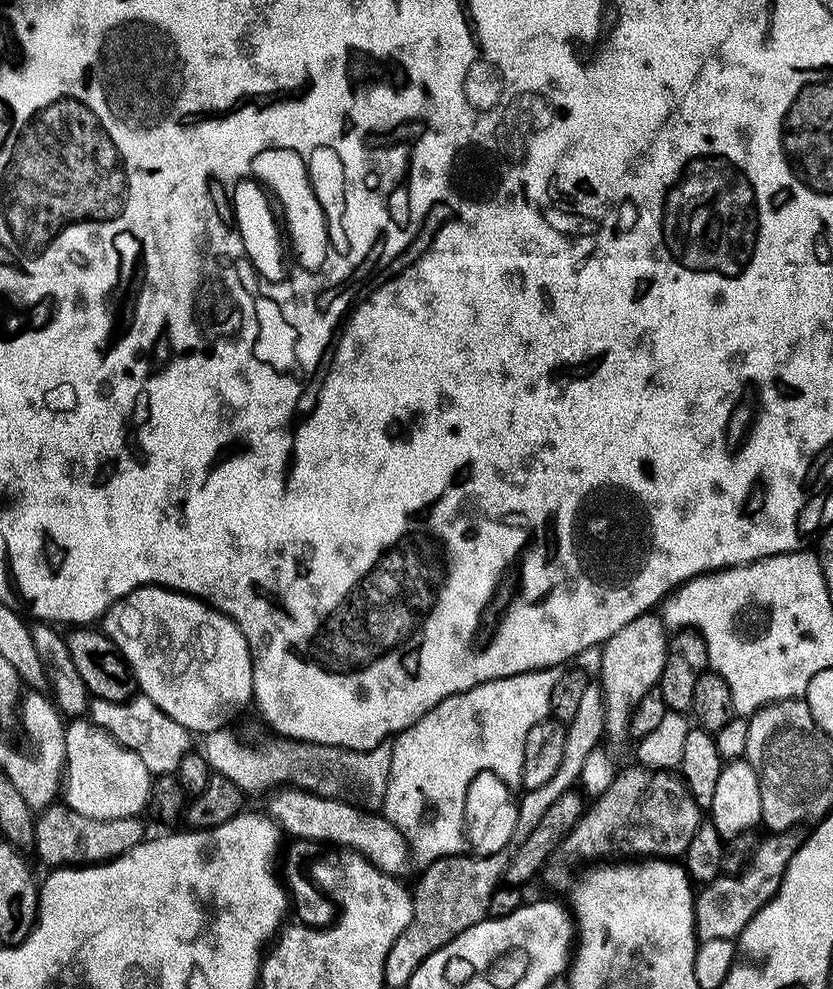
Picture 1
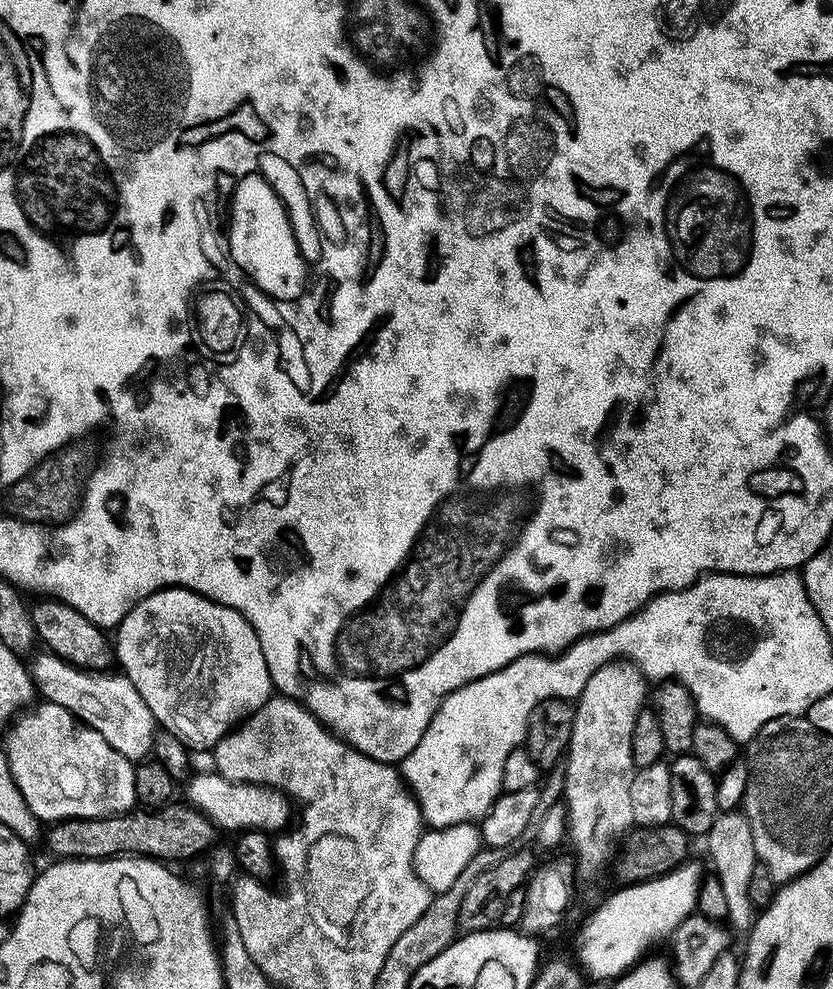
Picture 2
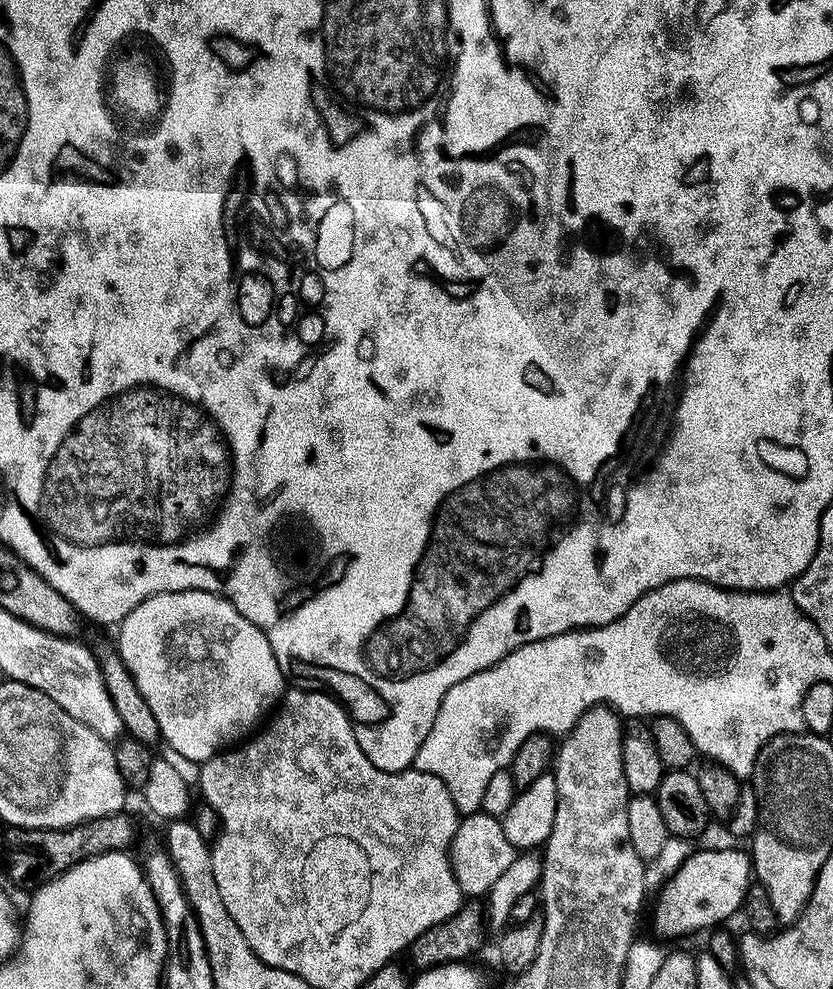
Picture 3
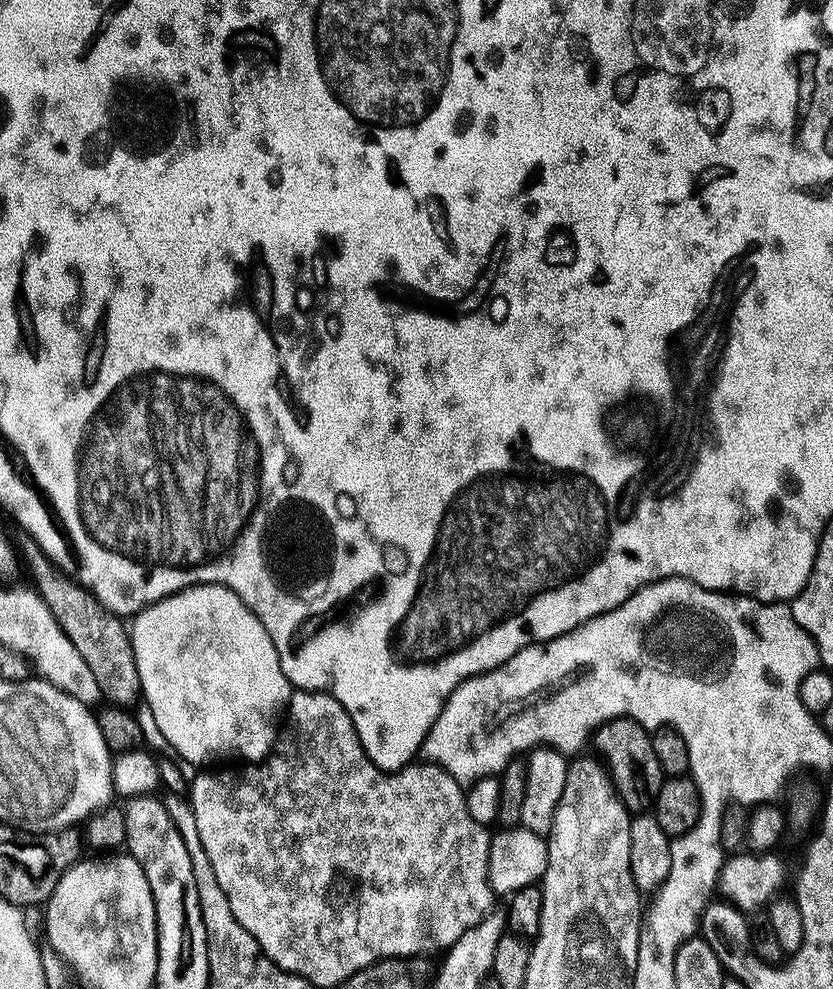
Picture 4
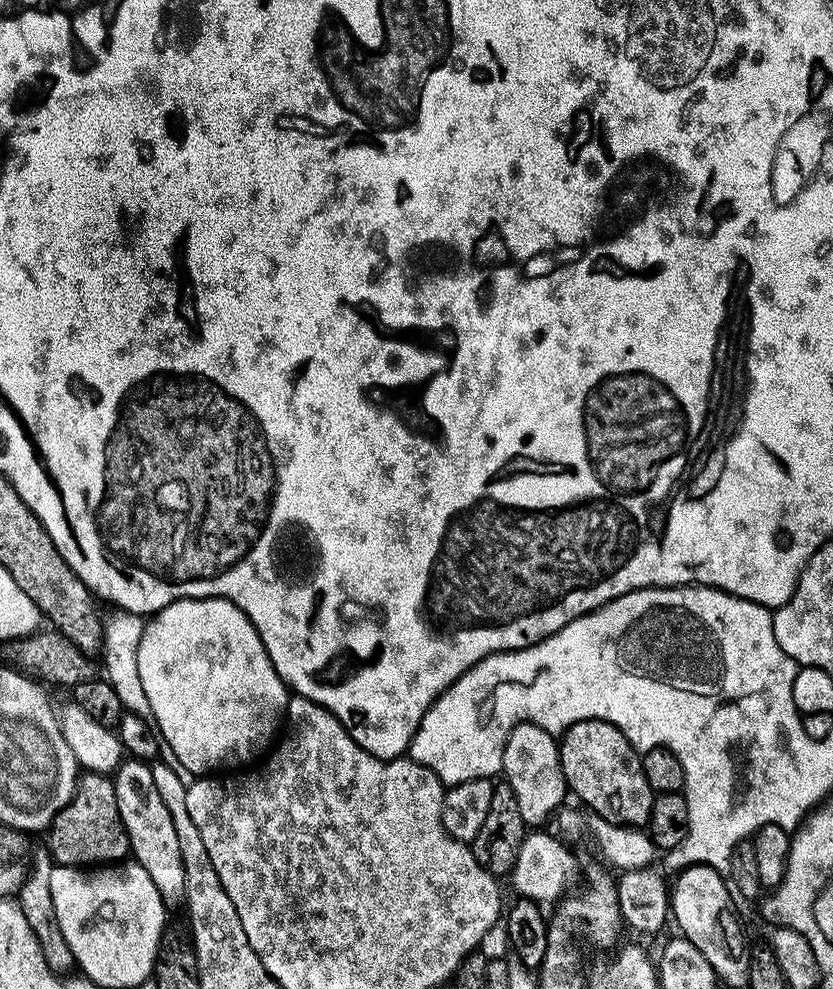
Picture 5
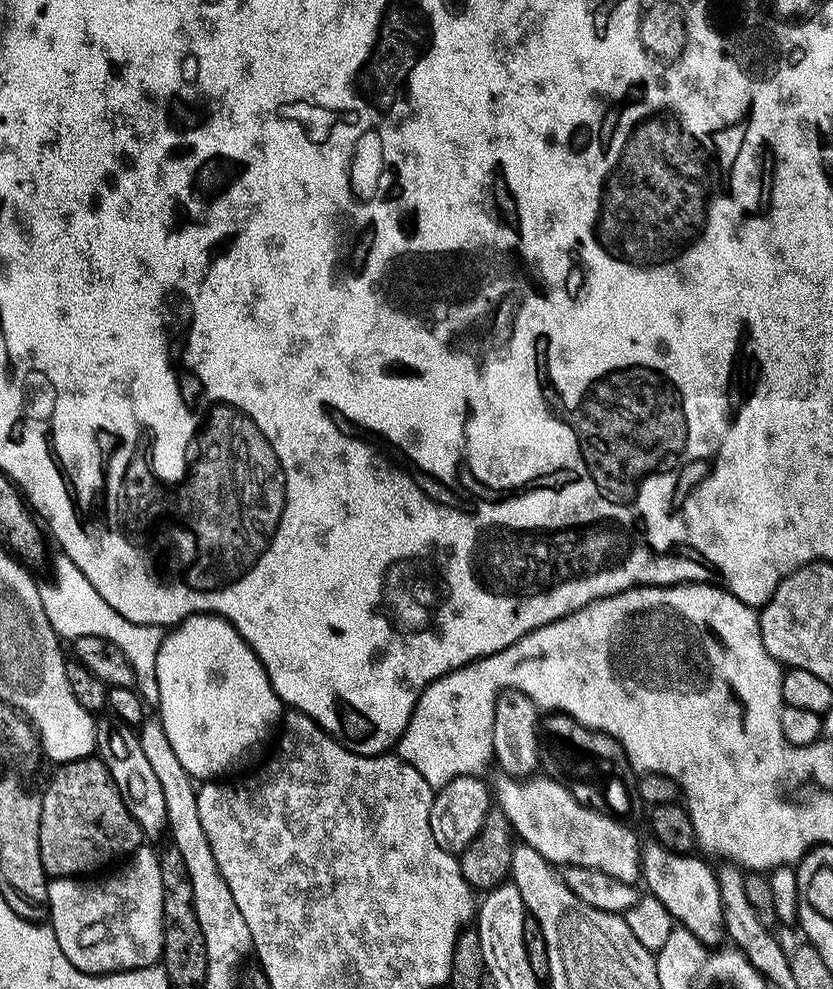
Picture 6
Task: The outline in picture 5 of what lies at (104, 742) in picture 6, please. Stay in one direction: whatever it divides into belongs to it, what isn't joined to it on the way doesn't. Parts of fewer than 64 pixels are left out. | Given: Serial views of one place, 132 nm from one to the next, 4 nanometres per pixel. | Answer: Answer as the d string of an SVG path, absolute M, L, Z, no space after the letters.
M131 758L121 759L114 773L114 783L118 794L118 814L122 818L122 826L126 826L131 859L150 874L165 905L183 905L186 870L182 866L182 850L178 846L178 834L174 830L170 810L166 810L162 794L158 794L154 787L152 764Z

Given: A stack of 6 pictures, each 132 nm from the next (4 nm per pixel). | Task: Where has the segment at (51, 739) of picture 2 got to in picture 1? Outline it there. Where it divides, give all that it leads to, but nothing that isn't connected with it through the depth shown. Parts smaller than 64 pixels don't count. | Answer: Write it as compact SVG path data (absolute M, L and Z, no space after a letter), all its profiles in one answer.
M76 718L65 727L66 758L62 773L62 800L78 814L86 814L86 818L126 818L140 816L148 807L148 795L152 789L153 773L146 770L142 758L129 748L123 748L116 739L97 728L88 718Z

